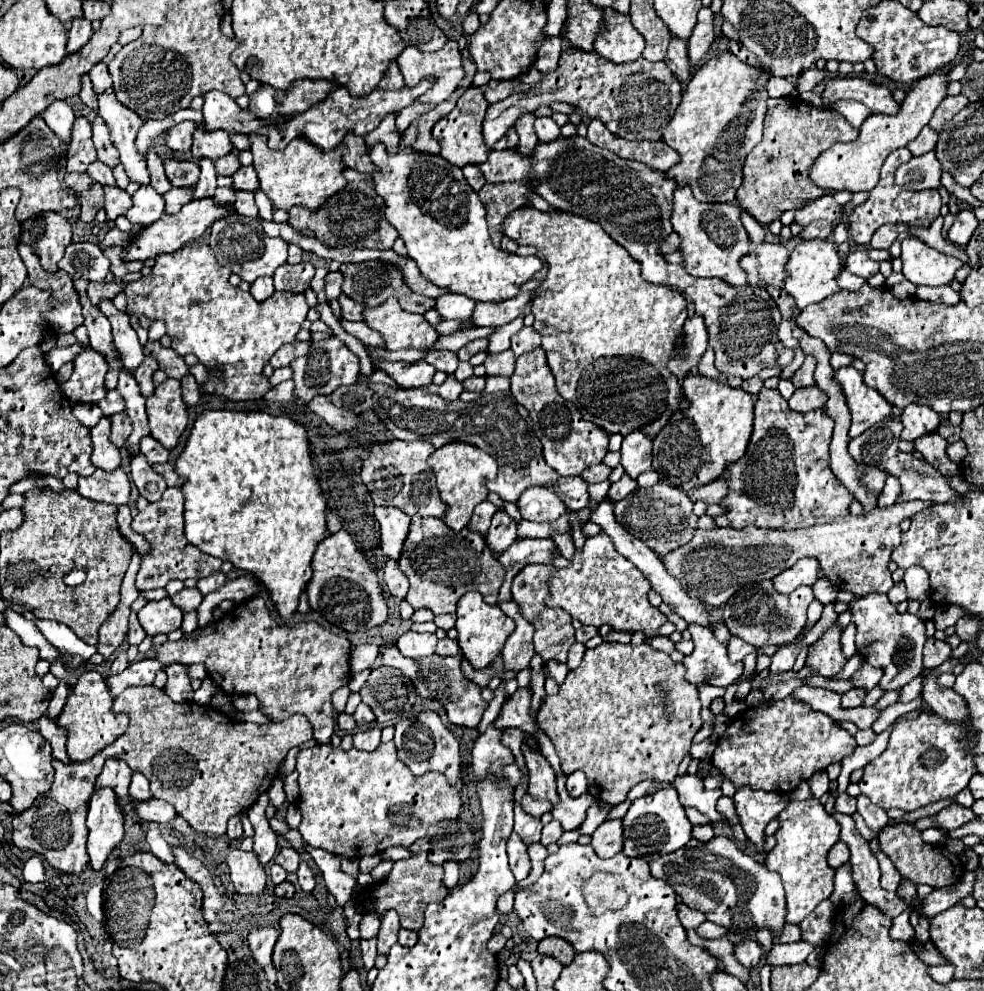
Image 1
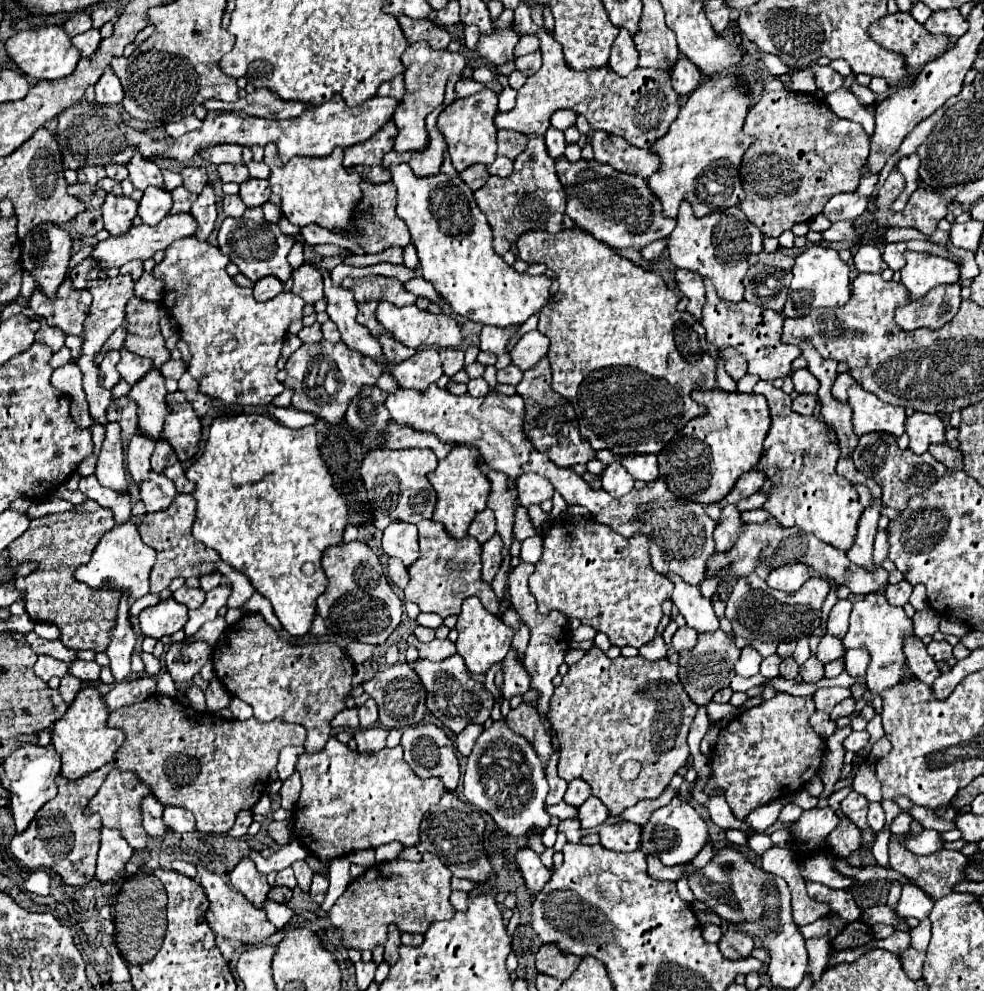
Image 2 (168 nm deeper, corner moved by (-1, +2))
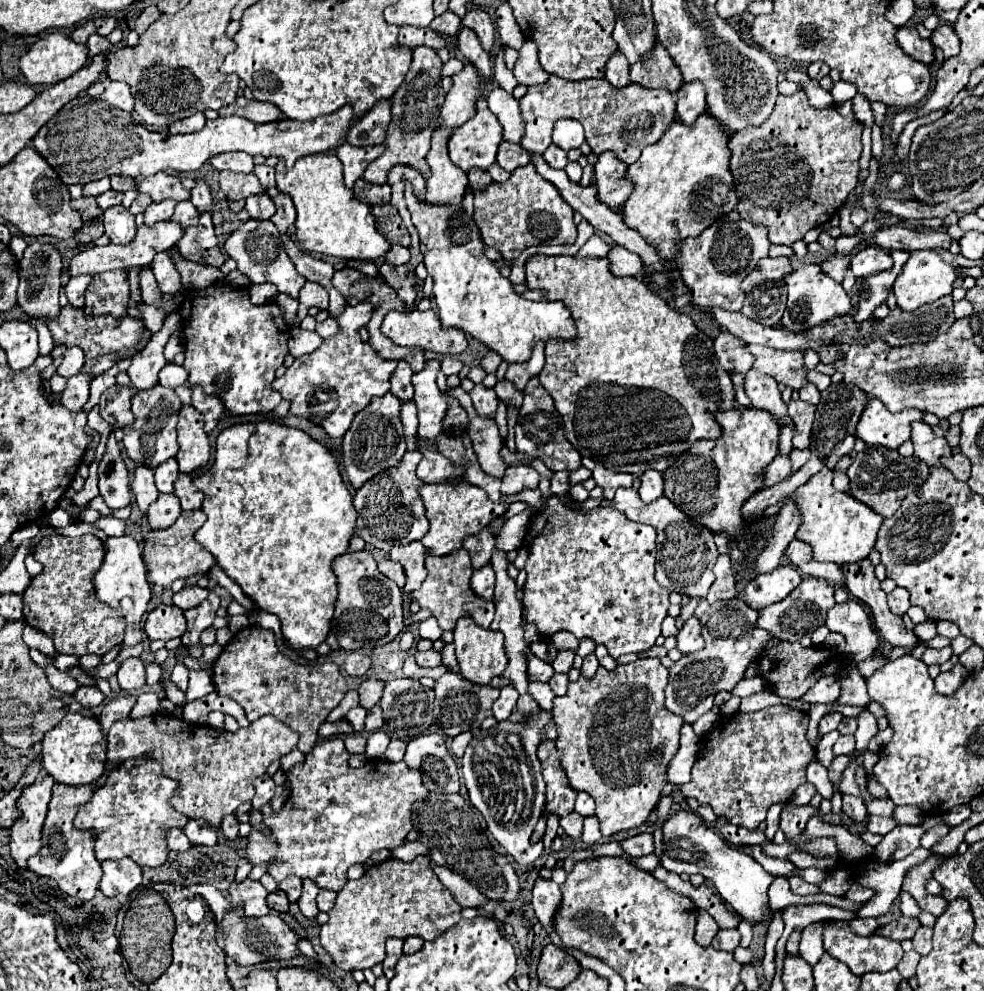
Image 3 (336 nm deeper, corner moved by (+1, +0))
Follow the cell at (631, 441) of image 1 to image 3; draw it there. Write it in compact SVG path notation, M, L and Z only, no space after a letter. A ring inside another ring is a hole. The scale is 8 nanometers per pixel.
M648 469L648 471L644 471L640 475L640 481L642 481L642 485L640 485L638 493L640 493L642 501L652 501L652 499L662 495L662 483L664 481L662 481L662 473L660 471Z

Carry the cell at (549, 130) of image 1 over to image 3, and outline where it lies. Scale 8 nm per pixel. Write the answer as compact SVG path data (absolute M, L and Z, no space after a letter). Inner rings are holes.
M554 143L542 153L542 157L544 157L544 161L546 161L550 167L554 167L554 169L564 169L566 163L568 163L566 153L562 153L562 149L558 149L558 145L554 145Z

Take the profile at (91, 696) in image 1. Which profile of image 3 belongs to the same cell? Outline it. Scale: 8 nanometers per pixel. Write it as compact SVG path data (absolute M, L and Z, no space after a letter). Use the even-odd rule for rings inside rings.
M64 717L42 739L42 765L48 775L64 785L94 783L106 769L106 739L96 717Z

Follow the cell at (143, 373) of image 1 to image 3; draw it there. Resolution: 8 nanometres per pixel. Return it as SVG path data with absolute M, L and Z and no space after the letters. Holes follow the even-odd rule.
M154 385L154 389L136 391L136 395L132 397L132 413L136 421L122 437L122 443L134 463L142 463L154 469L162 461L176 457L178 453L176 421L178 421L180 407L182 407L182 401L178 399L178 395L172 389L166 389L162 385Z

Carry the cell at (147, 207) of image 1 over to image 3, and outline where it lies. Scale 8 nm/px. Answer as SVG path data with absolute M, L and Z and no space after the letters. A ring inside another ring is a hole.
M158 201L158 203L150 203L144 211L144 223L150 227L150 225L156 225L158 221L166 221L172 217L174 213L174 201Z

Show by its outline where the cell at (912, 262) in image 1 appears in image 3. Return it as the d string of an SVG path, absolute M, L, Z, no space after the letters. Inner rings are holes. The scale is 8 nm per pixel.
M934 251L910 253L902 273L894 281L898 307L914 311L924 303L932 303L948 293L956 281L954 267L944 263Z

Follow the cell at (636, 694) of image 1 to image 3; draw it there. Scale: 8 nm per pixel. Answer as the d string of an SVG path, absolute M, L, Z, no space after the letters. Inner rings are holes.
M648 657L648 659L638 659L638 661L634 661L634 663L618 665L614 671L608 671L608 669L604 669L604 667L600 665L598 671L596 671L596 675L594 675L592 679L580 675L578 681L570 681L566 695L562 695L562 697L554 697L554 709L552 709L552 715L554 715L554 723L556 723L556 727L558 727L556 747L558 747L558 751L562 753L560 765L562 765L564 773L566 773L566 777L568 777L570 787L576 789L576 791L586 791L586 793L596 801L596 817L598 817L598 821L600 821L600 831L602 831L604 837L646 823L648 815L652 813L654 805L658 803L658 799L660 799L660 795L662 795L664 785L668 783L666 767L668 767L670 759L676 755L676 751L678 751L680 729L682 729L684 721L682 721L682 717L678 717L678 715L674 715L674 713L670 713L670 711L666 709L666 705L664 705L664 689L666 689L666 685L668 685L668 669L660 663L660 659L650 659L650 657Z

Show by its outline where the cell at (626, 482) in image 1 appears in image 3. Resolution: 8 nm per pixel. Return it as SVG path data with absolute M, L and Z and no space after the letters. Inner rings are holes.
M596 465L596 469L592 471L592 477L596 481L596 485L600 485L604 489L604 497L612 499L618 487L632 487L632 475L628 473L614 473L602 465Z

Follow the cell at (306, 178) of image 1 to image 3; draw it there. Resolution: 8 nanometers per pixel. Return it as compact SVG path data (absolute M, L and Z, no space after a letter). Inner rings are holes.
M316 153L316 155L308 155L308 157L300 157L292 169L286 169L284 161L280 159L276 165L276 187L290 195L296 207L296 241L298 247L302 251L316 251L316 253L326 253L326 255L334 255L334 257L342 257L342 259L376 259L376 257L384 257L384 253L390 249L390 243L376 231L374 227L374 217L370 213L370 205L362 203L352 189L346 189L344 181L342 181L342 163L338 161L336 155L328 155L328 153Z

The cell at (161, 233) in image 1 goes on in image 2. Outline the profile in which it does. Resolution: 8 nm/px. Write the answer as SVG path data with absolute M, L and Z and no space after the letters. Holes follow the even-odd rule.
M184 213L184 215L168 215L164 217L164 221L160 221L158 225L150 227L150 225L138 225L138 227L132 227L132 231L128 231L128 235L120 235L120 237L108 237L106 241L98 241L92 249L92 259L100 263L100 267L104 267L106 271L110 267L122 267L124 263L132 261L132 259L140 259L140 261L146 261L150 259L156 251L160 249L166 249L172 241L176 239L182 239L182 237L190 237L192 233L196 231L196 221L190 217L190 213Z

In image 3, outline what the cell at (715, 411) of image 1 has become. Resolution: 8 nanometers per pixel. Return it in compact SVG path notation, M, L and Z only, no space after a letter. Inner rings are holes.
M734 407L722 411L718 413L718 425L722 425L722 437L714 441L694 441L694 445L690 445L686 453L680 453L662 473L664 495L688 517L710 531L750 537L748 531L744 531L740 507L762 487L758 485L758 475L778 453L780 425L766 409L754 407Z

